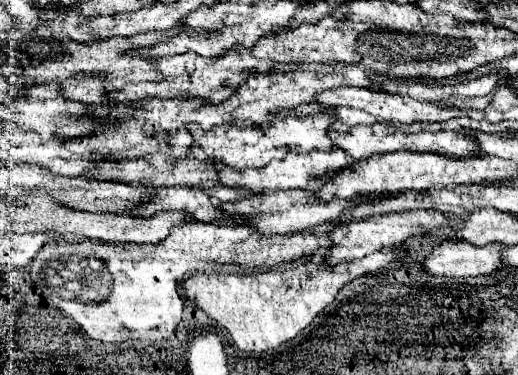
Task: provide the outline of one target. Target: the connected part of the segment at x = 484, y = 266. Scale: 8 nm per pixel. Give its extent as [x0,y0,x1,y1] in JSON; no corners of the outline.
[420,239,502,278]

